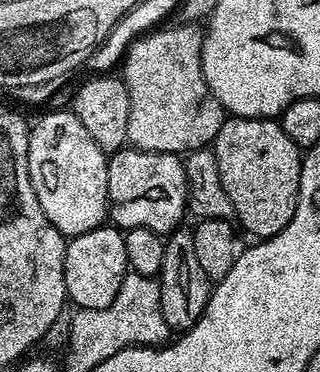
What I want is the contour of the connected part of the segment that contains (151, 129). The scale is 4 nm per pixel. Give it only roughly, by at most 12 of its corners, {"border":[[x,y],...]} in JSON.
{"border":[[195,22],[148,31],[121,60],[127,144],[186,154],[225,113]]}

